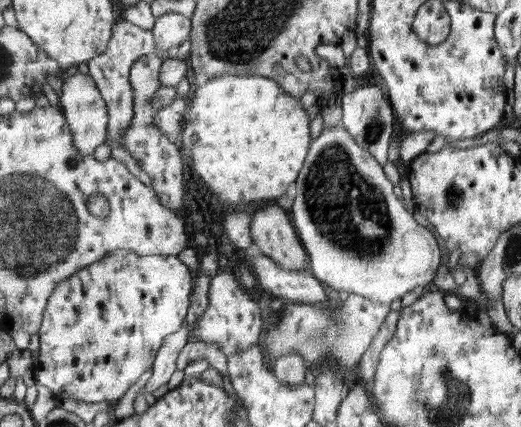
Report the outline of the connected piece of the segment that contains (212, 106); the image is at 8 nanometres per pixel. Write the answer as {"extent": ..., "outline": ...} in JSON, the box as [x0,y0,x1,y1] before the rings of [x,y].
{"extent":[179,74,314,207],"outline":[[[224,74],[210,78],[203,86],[191,91],[191,103],[184,116],[185,130],[179,143],[191,155],[196,175],[202,177],[210,191],[216,193],[219,201],[225,201],[227,207],[250,207],[260,201],[265,205],[266,201],[278,201],[280,195],[284,199],[288,187],[298,181],[304,170],[314,142],[310,115],[298,97],[290,97],[282,90],[279,83],[268,77]]]}

